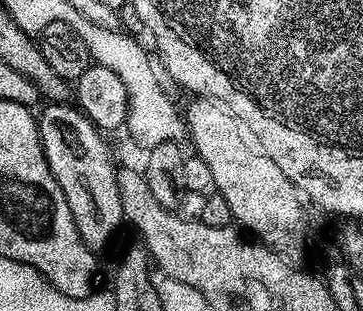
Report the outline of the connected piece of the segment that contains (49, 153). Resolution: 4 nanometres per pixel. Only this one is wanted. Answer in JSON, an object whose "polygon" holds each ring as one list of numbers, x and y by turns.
{"polygon":[[51,103,48,109,38,114,39,138,45,159,49,163,49,171,53,179,61,187,61,191,67,197,69,211,73,211,73,219,77,223,77,231,83,242,92,247,107,245,115,237,119,228,124,228,123,208,121,207,121,195,117,187,116,162,111,162,111,149,103,142,104,134,95,128,95,125,83,110,71,103]]}

